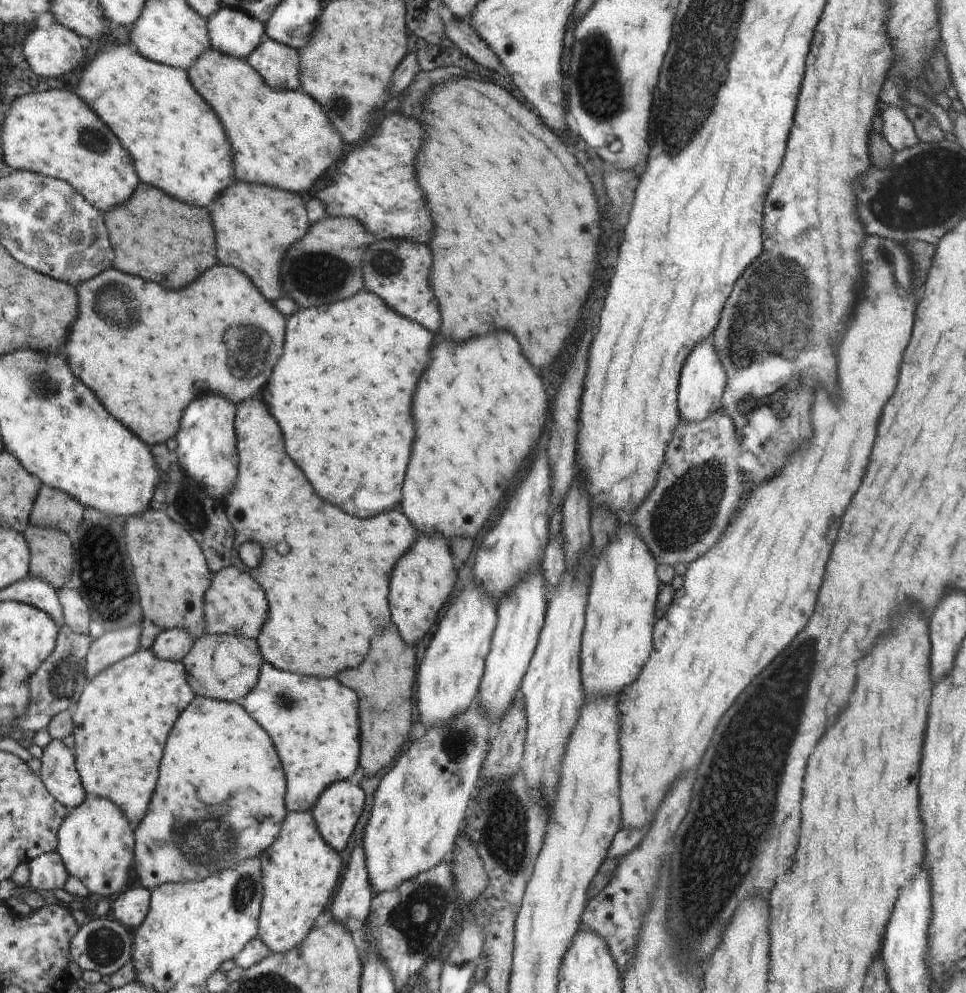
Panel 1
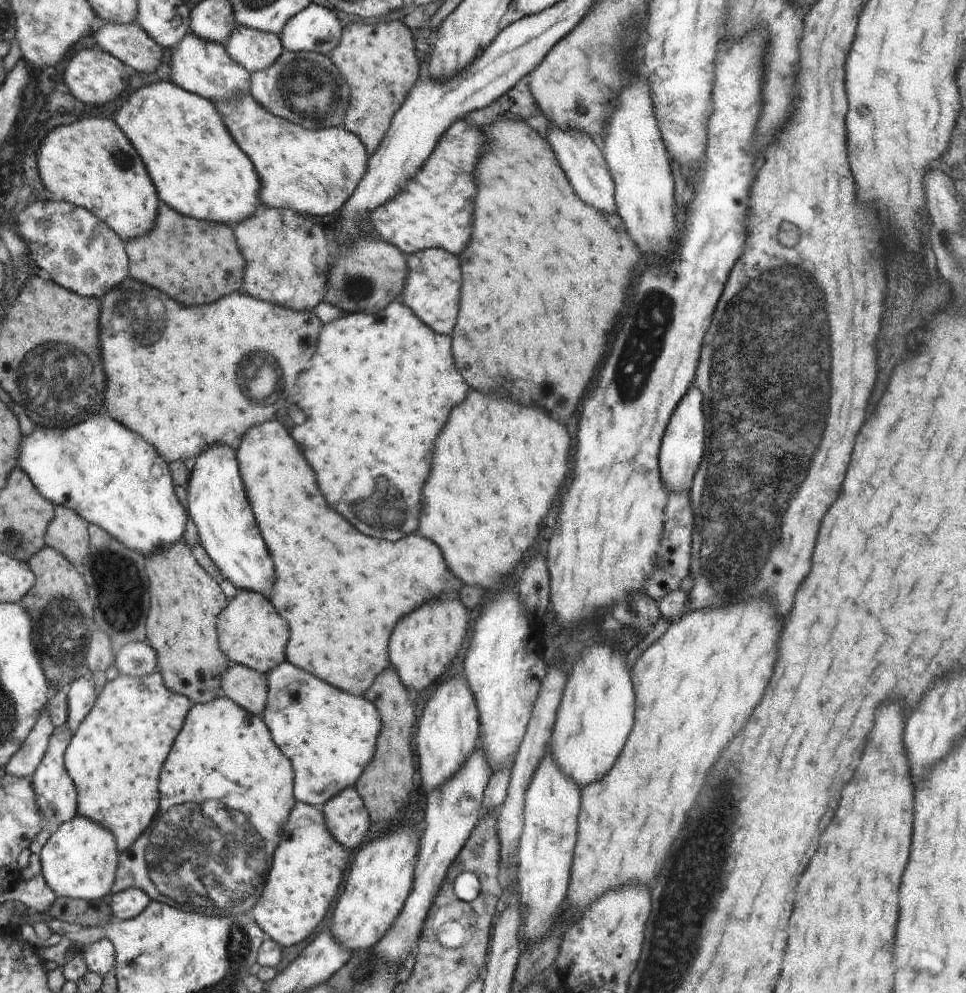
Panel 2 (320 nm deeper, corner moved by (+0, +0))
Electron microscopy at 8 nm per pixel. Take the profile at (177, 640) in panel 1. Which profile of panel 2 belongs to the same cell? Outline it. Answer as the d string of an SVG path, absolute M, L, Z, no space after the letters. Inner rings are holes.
M129 642L115 654L115 666L120 675L139 677L156 672L156 651L144 642Z

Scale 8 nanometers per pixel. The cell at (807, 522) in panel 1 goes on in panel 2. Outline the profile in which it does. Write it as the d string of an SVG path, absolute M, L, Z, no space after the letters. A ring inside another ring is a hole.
M762 598L751 599L720 610L688 612L678 622L671 623L629 670L636 700L632 734L612 772L602 782L581 789L578 842L566 898L572 914L582 914L608 890L628 884L650 884L658 876L670 844L682 830L704 786L708 770L742 730L766 692L776 662L780 626L769 599L766 602Z

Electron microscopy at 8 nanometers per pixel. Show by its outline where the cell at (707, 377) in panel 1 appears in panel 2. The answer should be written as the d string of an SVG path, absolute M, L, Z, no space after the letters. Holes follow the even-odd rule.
M694 386L685 394L674 410L670 424L666 428L662 448L660 448L660 474L664 480L664 486L668 492L682 493L691 487L694 475L702 462L705 449L705 422L702 410L703 396L700 390Z

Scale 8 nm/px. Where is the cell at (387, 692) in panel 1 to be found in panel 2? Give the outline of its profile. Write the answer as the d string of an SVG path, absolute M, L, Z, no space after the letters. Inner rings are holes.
M390 666L386 674L380 674L376 678L372 690L363 694L370 702L378 702L378 710L382 710L381 718L386 718L386 726L381 726L382 738L377 738L378 758L374 759L374 766L366 770L362 775L362 782L357 782L354 788L361 795L365 806L369 807L370 818L373 818L376 826L389 829L389 822L400 814L400 810L408 804L408 798L414 790L414 756L412 756L412 726L416 722L414 716L414 704L408 700L408 690L404 688L397 670Z

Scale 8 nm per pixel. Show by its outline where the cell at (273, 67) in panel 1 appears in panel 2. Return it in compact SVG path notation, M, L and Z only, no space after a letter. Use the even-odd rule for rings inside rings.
M285 50L274 65L251 74L251 90L266 110L310 130L338 126L348 108L348 84L322 53Z

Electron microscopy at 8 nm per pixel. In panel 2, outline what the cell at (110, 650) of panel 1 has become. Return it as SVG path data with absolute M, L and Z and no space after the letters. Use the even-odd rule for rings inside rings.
M92 673L76 678L72 681L67 692L67 724L76 730L96 701L95 681Z

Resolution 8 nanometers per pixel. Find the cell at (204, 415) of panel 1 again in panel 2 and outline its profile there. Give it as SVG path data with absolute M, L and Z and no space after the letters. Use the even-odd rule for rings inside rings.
M212 445L195 458L194 469L190 472L187 490L187 500L191 520L196 525L200 536L202 548L216 563L226 580L229 580L237 589L268 594L274 588L274 564L268 554L268 546L264 544L261 530L256 526L252 507L245 491L244 480L241 478L240 463L237 461L235 451L226 445Z

